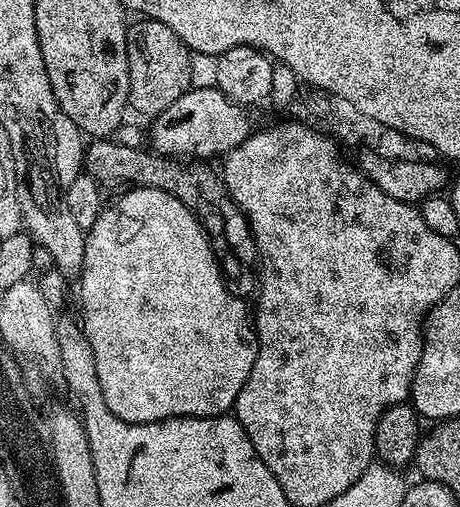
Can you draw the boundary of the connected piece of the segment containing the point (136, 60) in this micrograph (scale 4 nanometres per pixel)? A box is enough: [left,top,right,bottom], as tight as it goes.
[125,17,191,114]

